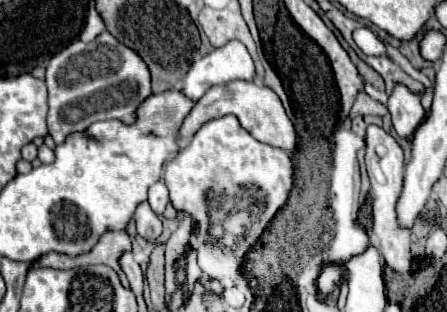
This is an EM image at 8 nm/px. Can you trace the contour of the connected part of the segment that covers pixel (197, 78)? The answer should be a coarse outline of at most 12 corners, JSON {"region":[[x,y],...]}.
{"region":[[229,41],[195,61],[181,93],[201,99],[213,85],[253,81],[243,43]]}

